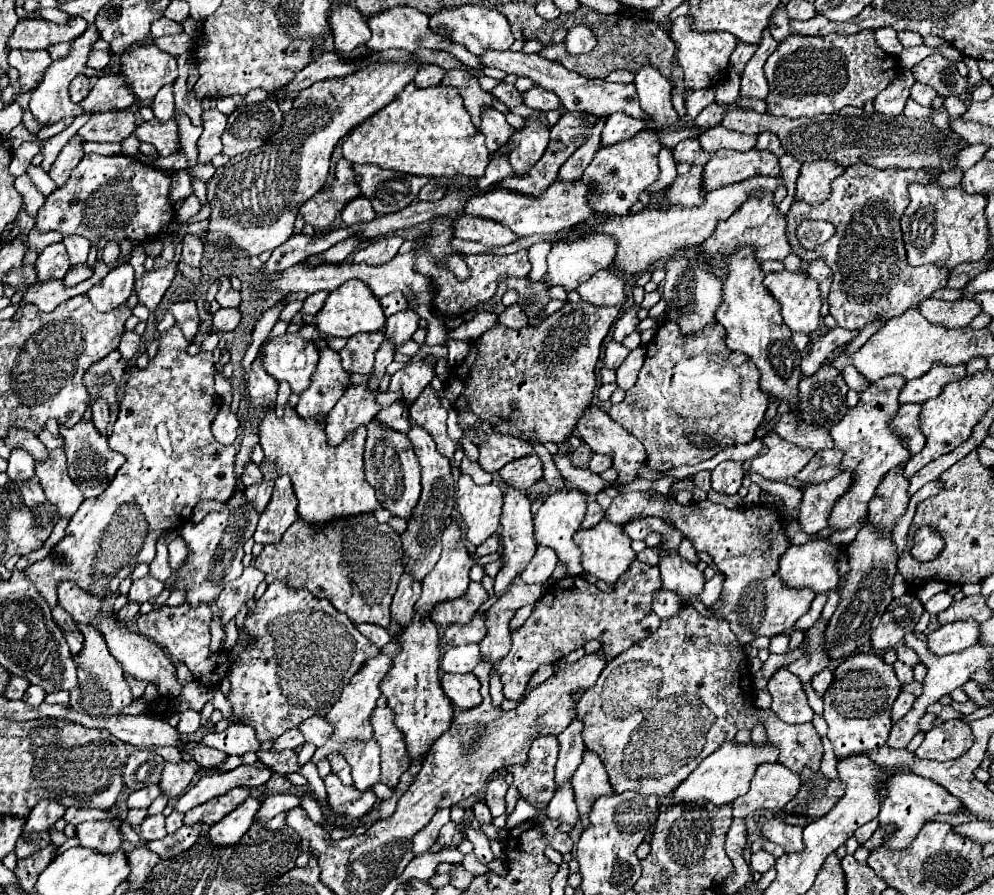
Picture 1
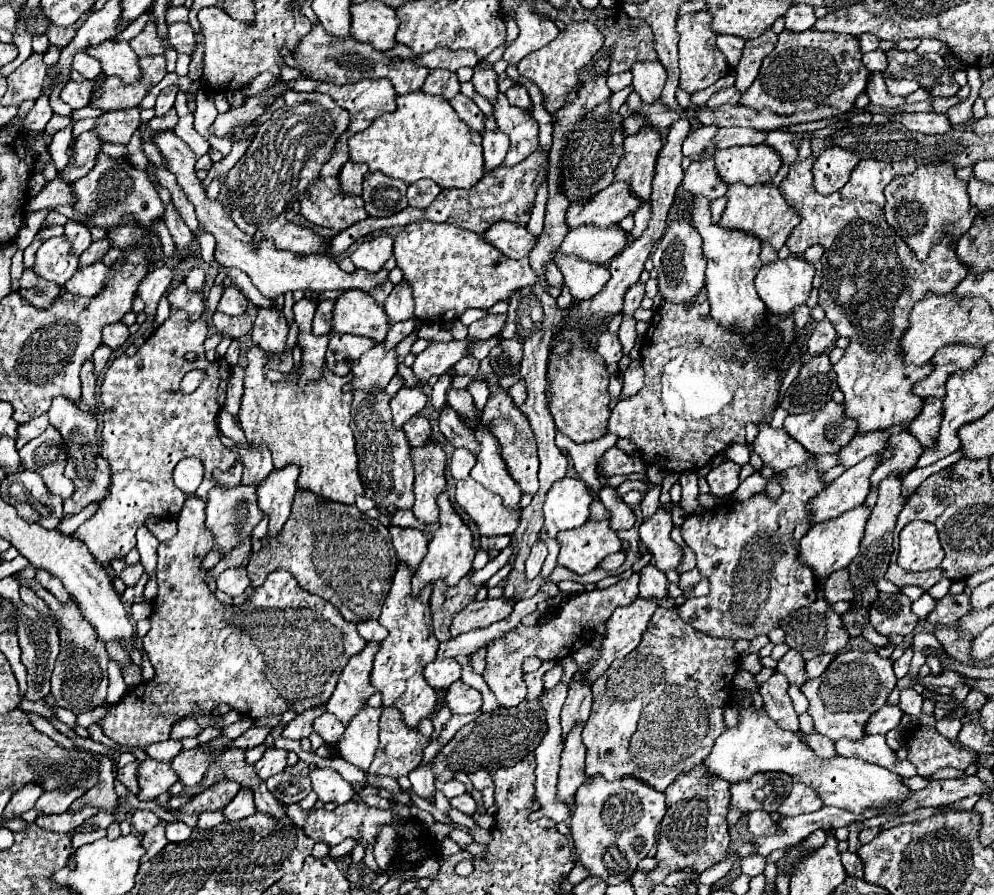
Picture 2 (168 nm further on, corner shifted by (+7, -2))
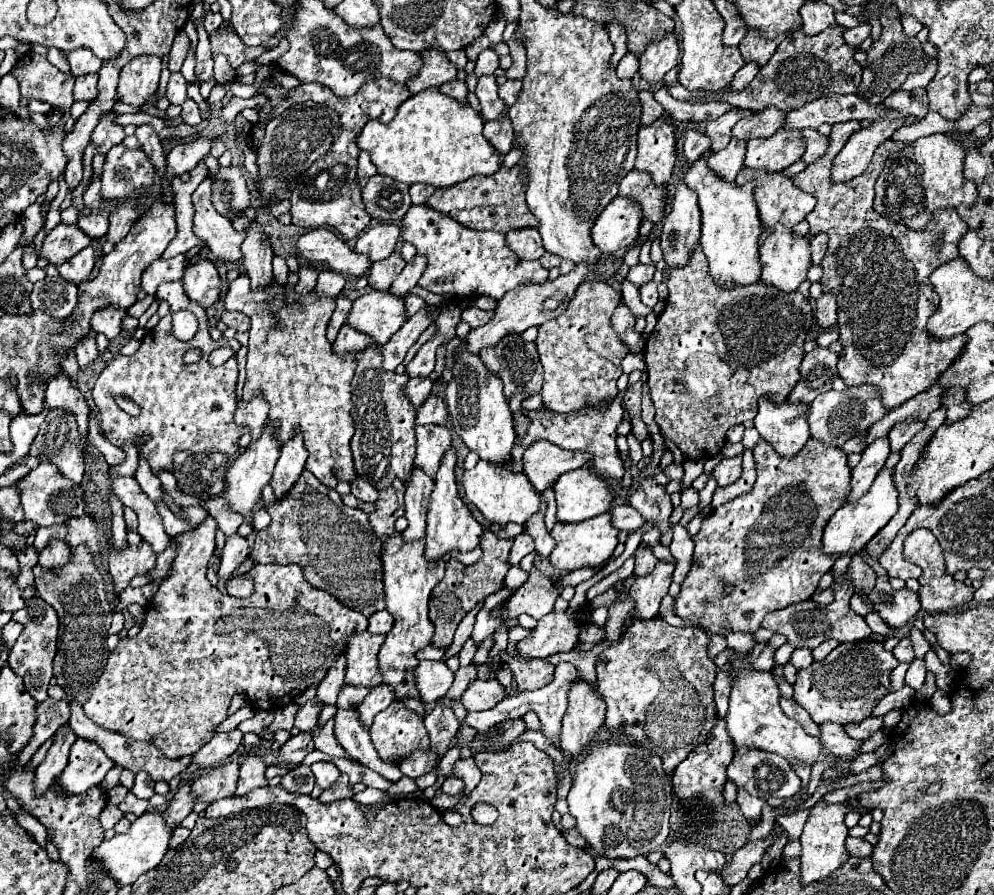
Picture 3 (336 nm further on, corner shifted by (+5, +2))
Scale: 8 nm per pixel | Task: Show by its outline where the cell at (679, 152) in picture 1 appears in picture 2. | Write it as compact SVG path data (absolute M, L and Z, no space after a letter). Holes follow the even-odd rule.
M701 125L689 137L683 141L683 155L689 157L691 161L705 161L715 153L713 137L717 133L717 125Z

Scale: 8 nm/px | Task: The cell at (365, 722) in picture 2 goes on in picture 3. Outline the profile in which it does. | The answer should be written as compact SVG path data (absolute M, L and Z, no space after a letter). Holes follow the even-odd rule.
M379 685L379 687L371 689L369 695L365 697L365 701L357 707L359 721L363 723L363 727L369 731L369 729L371 729L371 723L373 723L373 719L375 719L375 715L377 715L379 711L387 709L393 701L395 701L393 689L387 689L387 685Z

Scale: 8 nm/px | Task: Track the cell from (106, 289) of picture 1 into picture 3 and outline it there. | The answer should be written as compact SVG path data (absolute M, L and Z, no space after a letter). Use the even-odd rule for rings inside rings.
M87 247L83 251L79 251L75 257L71 257L67 263L59 265L57 269L63 279L67 279L71 283L81 283L91 277L93 259L95 259L95 251L93 251L93 247Z

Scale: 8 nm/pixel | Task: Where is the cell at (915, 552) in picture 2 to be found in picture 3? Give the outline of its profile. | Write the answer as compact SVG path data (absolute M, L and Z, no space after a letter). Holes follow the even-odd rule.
M915 529L913 533L907 535L905 539L905 549L903 555L907 561L915 563L923 569L923 577L919 579L921 589L919 589L919 599L921 599L921 607L927 613L951 613L951 611L961 611L965 605L969 605L973 601L973 593L975 589L971 585L959 583L955 581L951 575L943 573L943 549L939 545L939 541L935 539L935 535L929 529Z

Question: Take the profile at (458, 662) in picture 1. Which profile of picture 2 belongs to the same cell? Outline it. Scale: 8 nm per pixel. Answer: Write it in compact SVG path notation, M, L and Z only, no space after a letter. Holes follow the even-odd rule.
M435 659L423 669L423 677L433 689L447 689L461 677L461 665L455 659Z

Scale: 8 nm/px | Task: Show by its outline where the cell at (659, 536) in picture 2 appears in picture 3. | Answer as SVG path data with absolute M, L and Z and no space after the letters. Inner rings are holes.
M645 479L641 489L635 491L629 497L629 501L651 527L657 527L661 533L667 533L671 529L669 517L673 513L673 505L663 485L657 485L651 479Z

